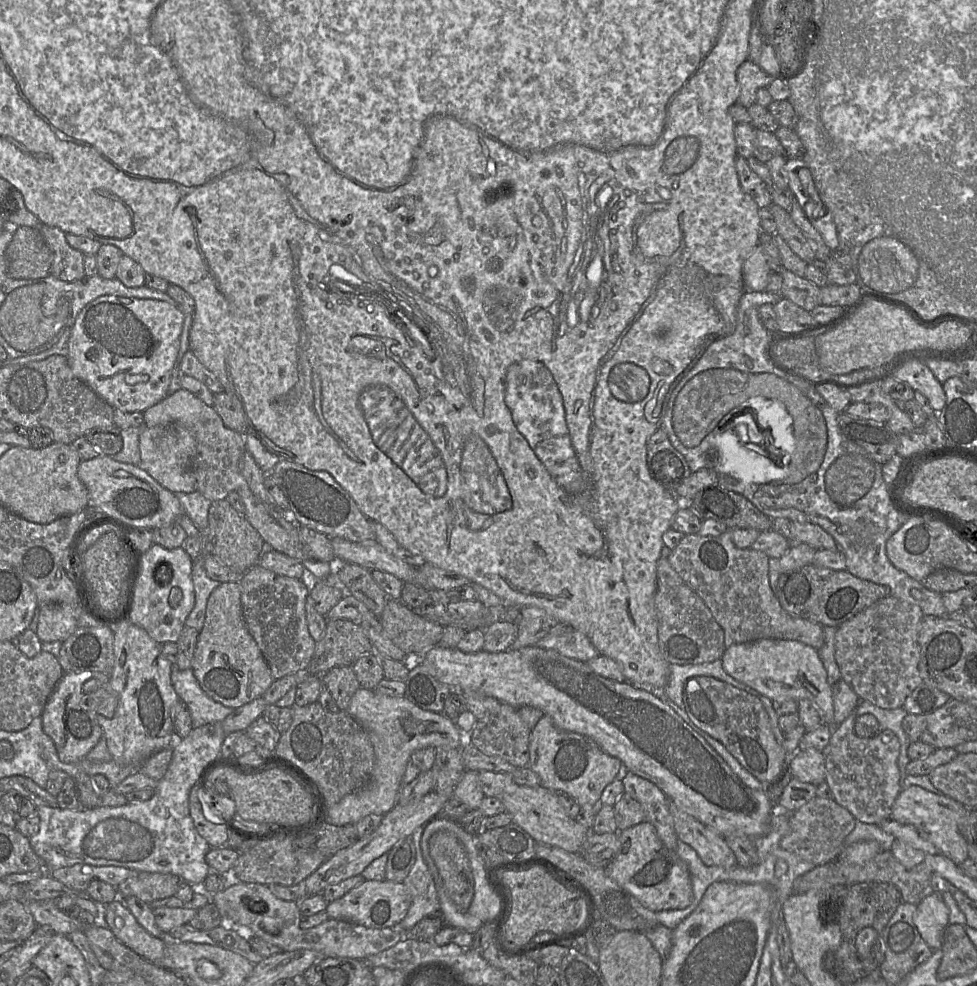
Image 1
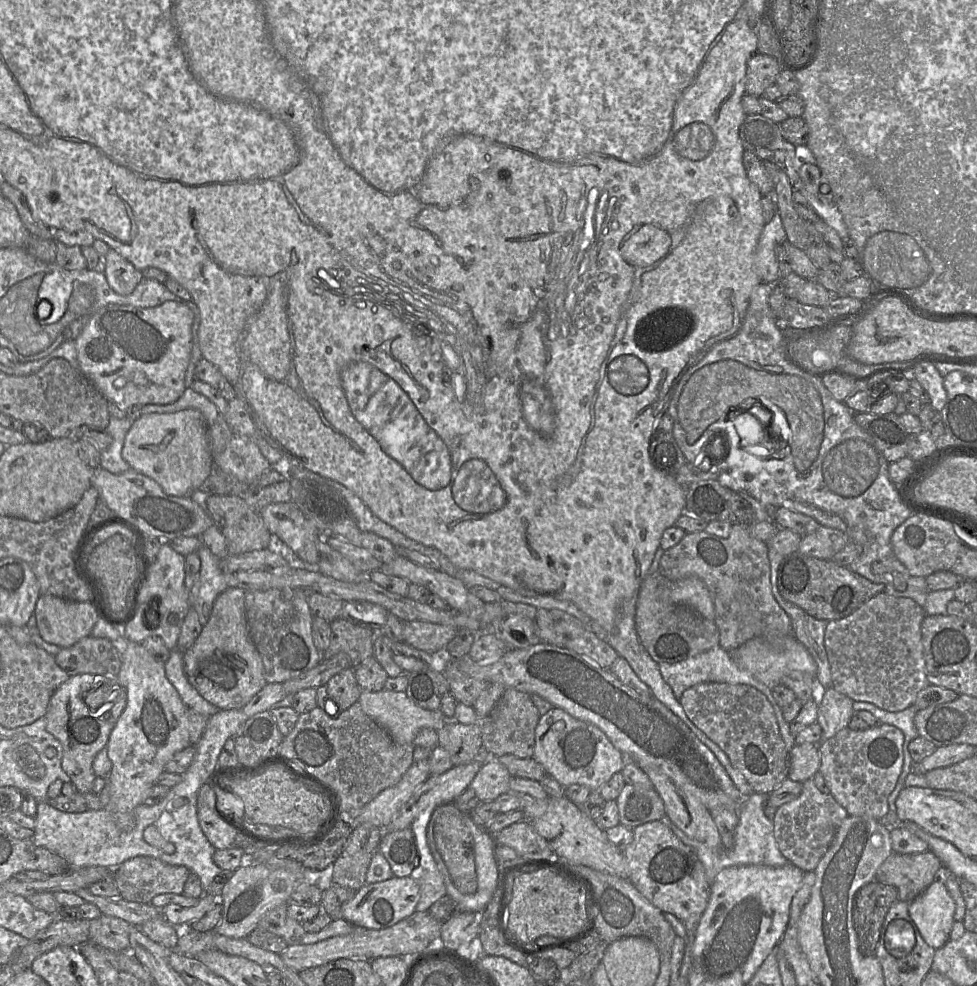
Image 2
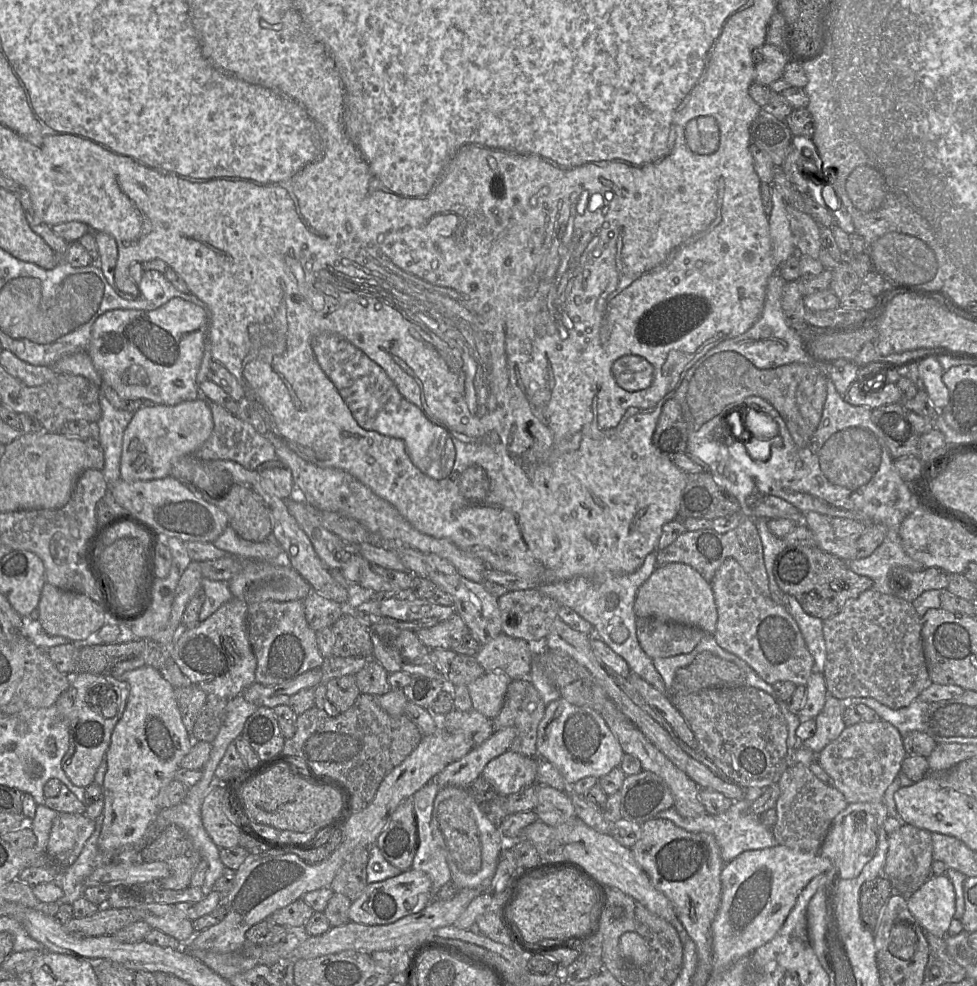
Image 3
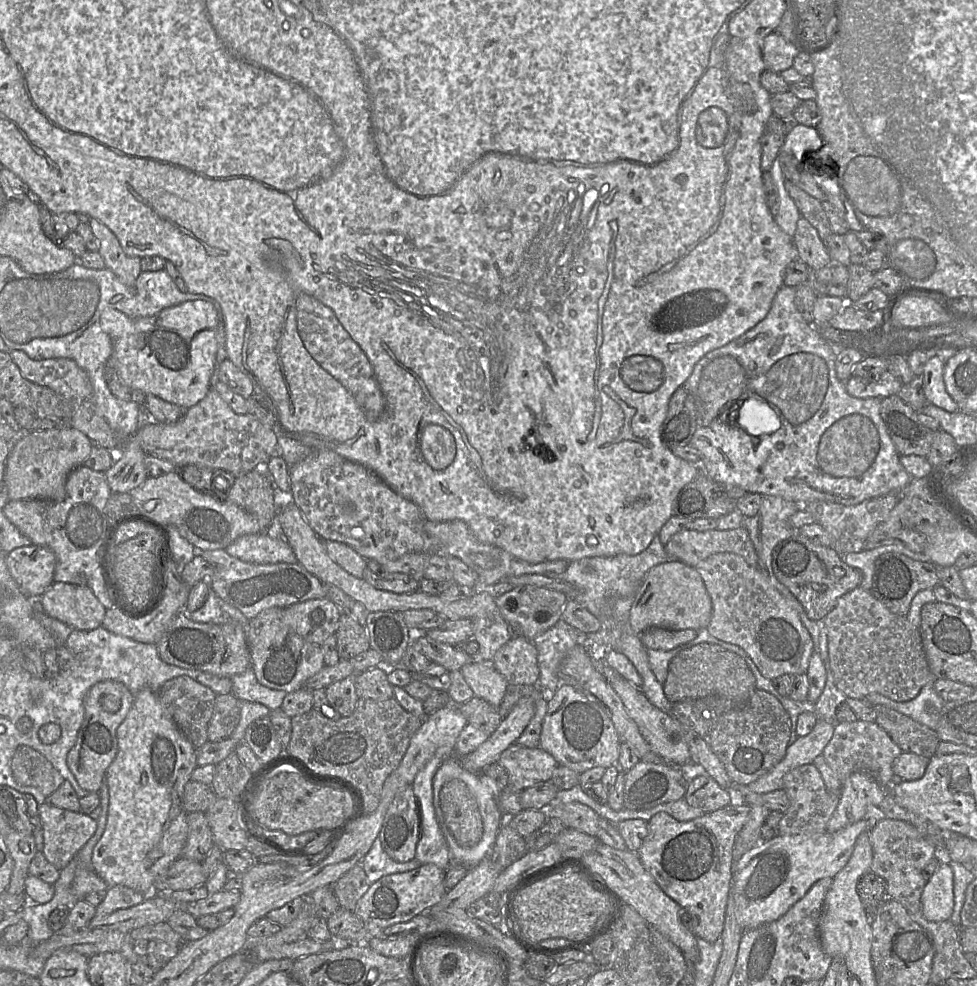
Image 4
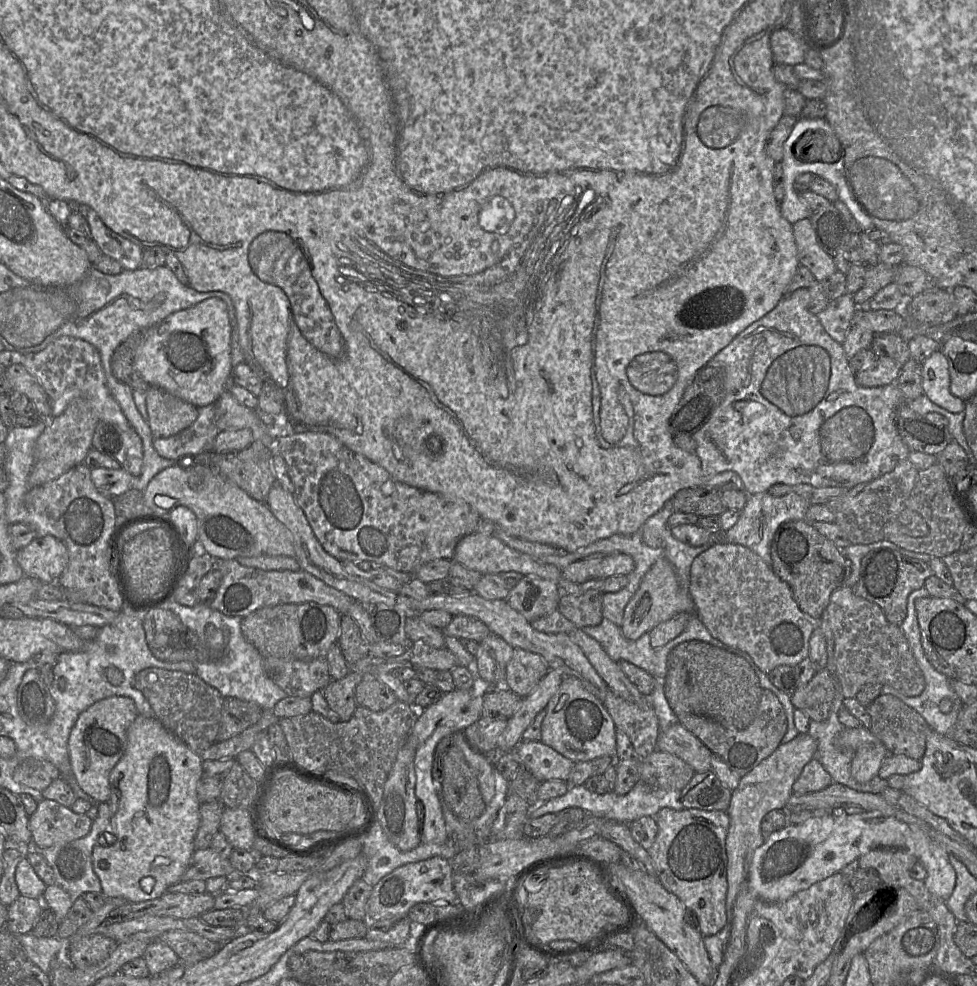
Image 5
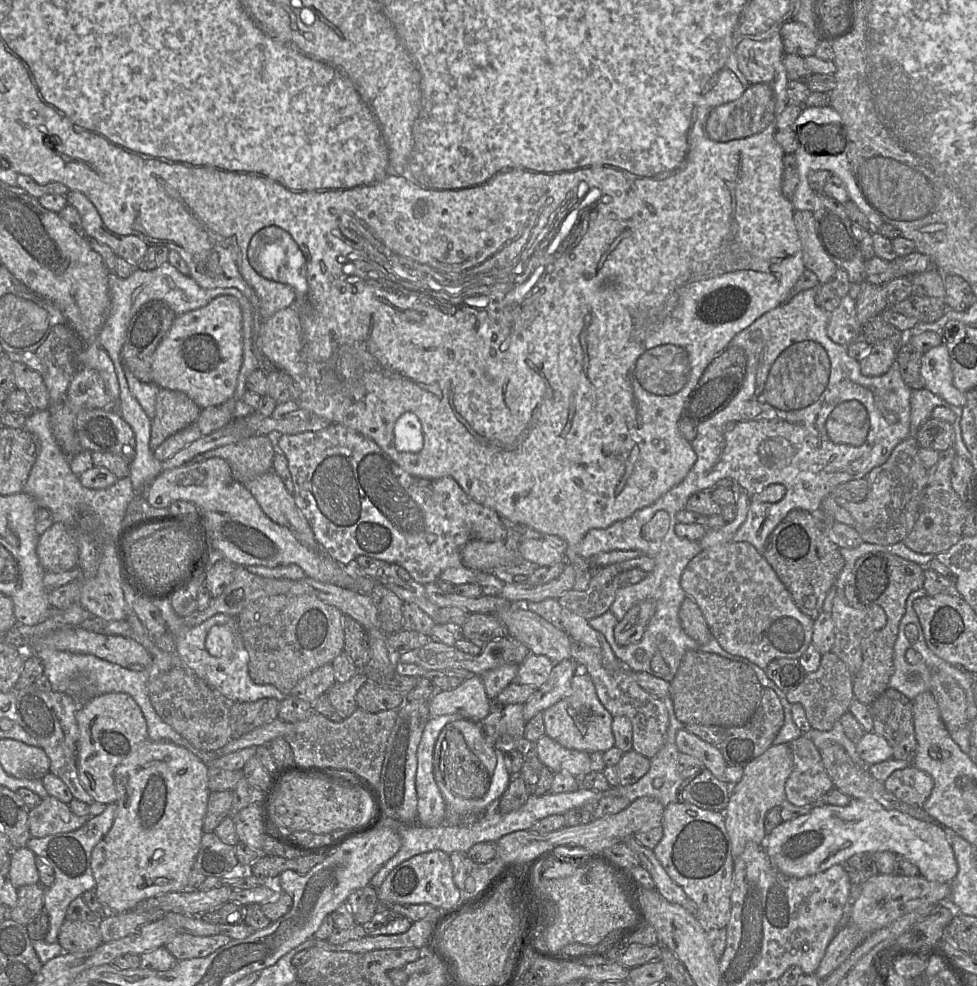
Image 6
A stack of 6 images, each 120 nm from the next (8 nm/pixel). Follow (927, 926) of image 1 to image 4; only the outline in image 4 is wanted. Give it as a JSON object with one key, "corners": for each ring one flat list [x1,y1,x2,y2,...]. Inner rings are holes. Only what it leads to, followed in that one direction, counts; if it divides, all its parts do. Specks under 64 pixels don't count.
{"corners":[[939,855,939,857,942,857,942,863,940,864,940,866,938,867,938,869,936,870,936,872,933,874,933,876,928,880,928,882,926,883,924,889,923,889,923,892,922,892,922,895,921,895,921,907,922,907,922,913,924,915,924,917,929,920,929,921,932,921,932,922,942,922,942,921,945,921,945,920,949,920,951,918,951,915,953,913,953,908,954,908,954,875,953,875,953,871,949,865,949,863,943,859,943,856,942,855]]}

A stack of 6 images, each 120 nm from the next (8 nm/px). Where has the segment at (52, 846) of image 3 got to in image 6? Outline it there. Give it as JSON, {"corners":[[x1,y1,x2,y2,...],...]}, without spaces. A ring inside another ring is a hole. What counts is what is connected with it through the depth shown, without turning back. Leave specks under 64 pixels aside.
{"corners":[[48,795,36,807,28,810,28,828,31,837,43,838,75,831,90,817,76,816,67,804]]}

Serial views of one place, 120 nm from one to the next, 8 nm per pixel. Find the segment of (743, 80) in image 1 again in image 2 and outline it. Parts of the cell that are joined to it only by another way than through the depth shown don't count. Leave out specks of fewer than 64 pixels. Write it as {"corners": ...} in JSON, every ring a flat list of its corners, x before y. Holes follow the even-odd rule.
{"corners":[[760,52,753,54,747,63,745,93,761,96,767,87,775,83,782,68,781,60]]}

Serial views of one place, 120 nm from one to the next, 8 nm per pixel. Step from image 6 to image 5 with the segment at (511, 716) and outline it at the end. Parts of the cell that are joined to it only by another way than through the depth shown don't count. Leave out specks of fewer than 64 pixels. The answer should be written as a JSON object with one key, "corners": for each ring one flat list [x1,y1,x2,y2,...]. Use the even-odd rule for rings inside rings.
{"corners":[[479,718,463,731,467,744,478,752,491,757,497,756,500,754,496,753,497,741,505,730,507,723,508,719]]}

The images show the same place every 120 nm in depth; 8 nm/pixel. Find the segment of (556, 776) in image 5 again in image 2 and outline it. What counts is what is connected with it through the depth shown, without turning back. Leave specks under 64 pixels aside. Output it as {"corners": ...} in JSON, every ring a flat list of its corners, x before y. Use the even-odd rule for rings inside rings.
{"corners":[[490,757,470,784,481,802,494,801,510,791,511,775,497,757]]}

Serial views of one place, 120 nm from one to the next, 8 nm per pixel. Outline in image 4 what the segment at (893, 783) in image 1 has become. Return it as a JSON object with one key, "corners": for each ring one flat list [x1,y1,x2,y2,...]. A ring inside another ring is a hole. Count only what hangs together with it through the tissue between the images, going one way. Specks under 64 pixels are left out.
{"corners":[[857,720,835,724,833,736,822,755,841,783,852,773,861,771,871,775,882,787,886,787,892,786,892,764,901,753,900,747,876,722]]}

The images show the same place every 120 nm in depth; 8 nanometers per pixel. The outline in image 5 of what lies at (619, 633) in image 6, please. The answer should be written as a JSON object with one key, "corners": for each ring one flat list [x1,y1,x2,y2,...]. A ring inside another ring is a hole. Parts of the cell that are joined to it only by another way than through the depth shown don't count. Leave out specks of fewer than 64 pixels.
{"corners":[[658,558,646,572,638,590,626,605,620,628,625,638,637,640,658,624,679,613,696,614,695,604,688,590,680,585,671,562,667,558]]}

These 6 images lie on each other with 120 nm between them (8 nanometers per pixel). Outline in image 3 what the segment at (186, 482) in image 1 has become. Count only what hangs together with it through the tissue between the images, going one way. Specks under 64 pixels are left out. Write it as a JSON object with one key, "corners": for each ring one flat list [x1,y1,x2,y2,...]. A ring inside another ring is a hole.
{"corners":[[204,397,175,405,139,408,123,434,120,479,146,481,169,476,174,461,196,451,210,437,213,426,211,410]]}

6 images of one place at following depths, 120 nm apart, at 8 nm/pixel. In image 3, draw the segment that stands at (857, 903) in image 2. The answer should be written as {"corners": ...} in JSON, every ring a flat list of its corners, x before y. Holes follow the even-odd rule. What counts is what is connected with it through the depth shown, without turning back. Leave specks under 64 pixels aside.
{"corners":[[880,875,865,882,860,889,860,916,863,925,873,933,877,932,889,898,894,894,888,878]]}

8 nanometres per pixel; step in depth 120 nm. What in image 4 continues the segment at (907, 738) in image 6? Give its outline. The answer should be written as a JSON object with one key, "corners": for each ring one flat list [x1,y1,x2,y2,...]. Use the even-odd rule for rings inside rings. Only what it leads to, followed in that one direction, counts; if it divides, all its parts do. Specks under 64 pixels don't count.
{"corners":[[887,706,874,707,876,723,900,747,902,752,925,758,935,755,940,743,936,731]]}

